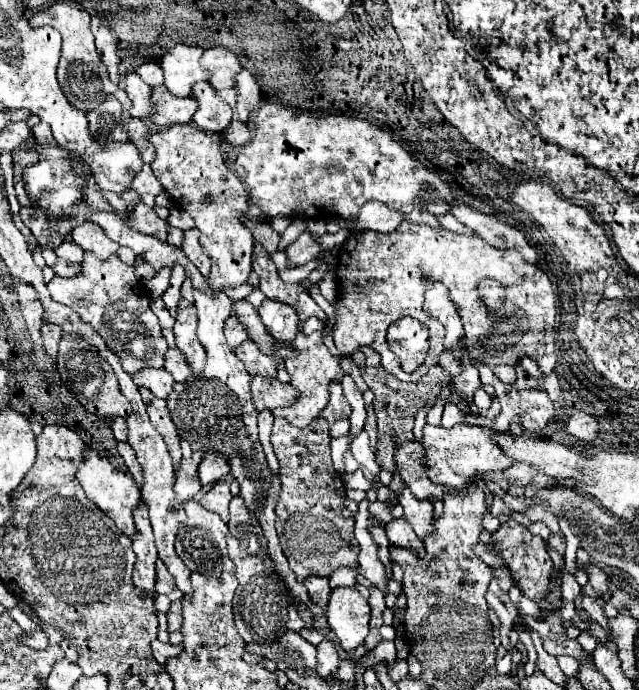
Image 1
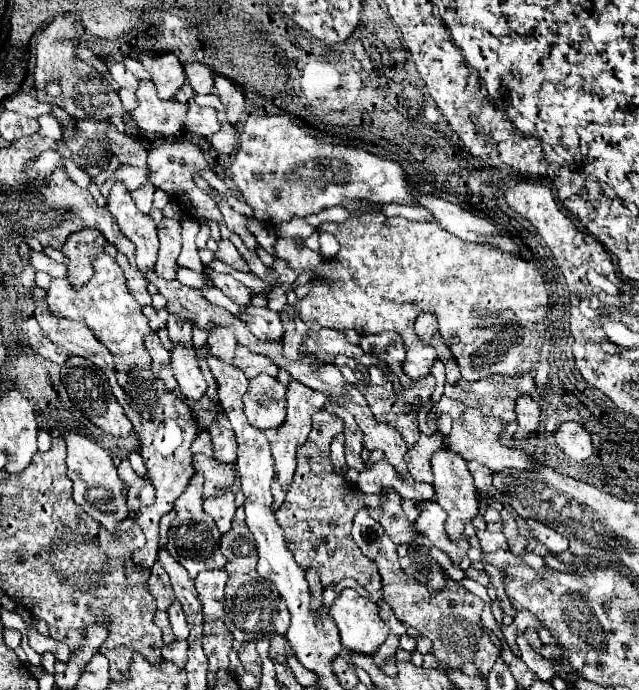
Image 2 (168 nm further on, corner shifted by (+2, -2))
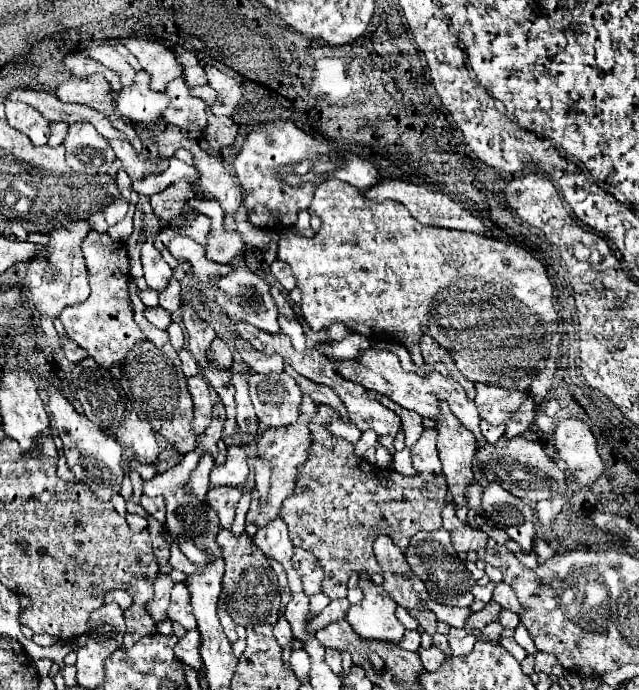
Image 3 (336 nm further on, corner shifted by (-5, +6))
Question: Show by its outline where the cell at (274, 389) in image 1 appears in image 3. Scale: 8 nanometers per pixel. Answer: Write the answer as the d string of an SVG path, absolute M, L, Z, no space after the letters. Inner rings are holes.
M251 374L249 396L259 422L287 426L299 418L301 390L289 374Z

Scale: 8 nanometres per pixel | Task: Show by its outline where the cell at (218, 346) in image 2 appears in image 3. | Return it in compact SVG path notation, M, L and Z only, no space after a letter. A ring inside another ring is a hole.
M215 338L213 344L211 344L211 354L213 354L211 358L213 358L219 366L223 366L223 368L231 368L233 358L231 358L231 350L229 350L229 346L227 346L225 340Z

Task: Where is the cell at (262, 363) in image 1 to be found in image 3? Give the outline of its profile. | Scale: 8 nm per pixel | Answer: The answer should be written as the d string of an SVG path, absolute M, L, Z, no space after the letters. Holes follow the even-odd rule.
M237 338L237 350L239 350L241 358L245 360L245 364L253 372L269 374L269 372L283 372L283 368L285 368L283 358L279 354L263 354L263 352L255 350L251 344L247 344L241 338Z

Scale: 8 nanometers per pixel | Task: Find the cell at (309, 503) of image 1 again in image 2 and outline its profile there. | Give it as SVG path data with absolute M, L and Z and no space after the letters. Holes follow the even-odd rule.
M320 410L312 416L312 432L308 436L308 442L300 446L296 476L292 480L292 488L288 490L282 508L276 512L276 520L284 530L284 542L296 556L296 562L302 568L316 568L324 588L336 586L344 578L354 578L368 592L376 592L382 588L378 568L360 552L360 548L350 536L354 514L360 508L370 506L376 518L388 516L388 519L379 519L378 522L396 545L414 542L418 528L404 516L402 496L396 490L388 488L384 494L364 494L362 490L356 490L354 484L348 482L344 476L338 476L334 472L334 466L330 462L330 442L342 430L344 422L334 414L328 414L326 410ZM386 494L388 506L384 498ZM386 508L388 514L384 514Z

